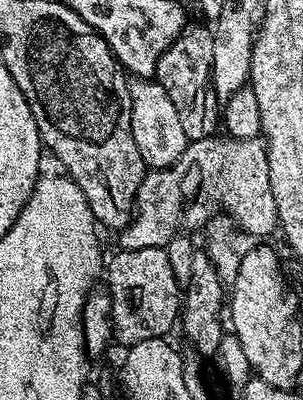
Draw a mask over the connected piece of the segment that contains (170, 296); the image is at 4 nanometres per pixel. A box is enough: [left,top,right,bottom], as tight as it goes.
[108,248,183,346]

